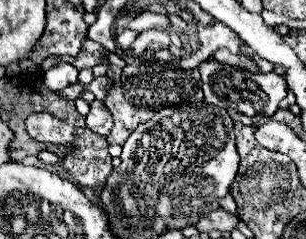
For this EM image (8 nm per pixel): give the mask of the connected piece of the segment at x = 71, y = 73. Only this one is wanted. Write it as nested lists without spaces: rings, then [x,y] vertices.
[[[61,62],[43,74],[43,82],[49,90],[61,90],[65,86],[71,86],[77,82],[77,68]]]

